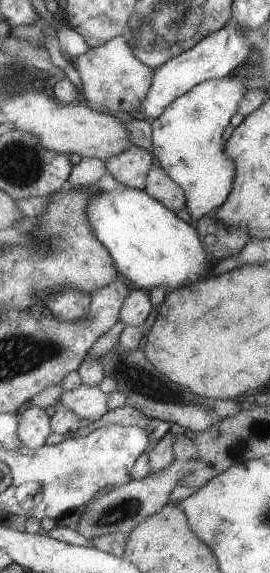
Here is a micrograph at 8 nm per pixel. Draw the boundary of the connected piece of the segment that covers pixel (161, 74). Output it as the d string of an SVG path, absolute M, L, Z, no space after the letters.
M230 19L222 28L204 36L194 47L171 57L166 63L155 68L151 88L136 111L144 114L144 118L155 119L162 115L163 111L179 96L190 91L197 84L203 83L205 80L226 78L226 74L232 68L236 68L250 52L250 48L244 44L244 34L240 34L240 32L244 32L244 28L240 28L240 24L234 24Z

